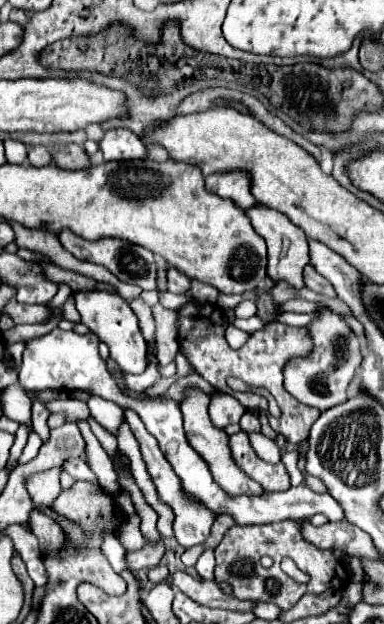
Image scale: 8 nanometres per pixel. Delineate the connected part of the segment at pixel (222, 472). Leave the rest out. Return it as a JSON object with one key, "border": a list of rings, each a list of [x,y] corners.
{"border":[[[186,393],[186,401],[182,401],[182,405],[180,405],[182,415],[184,415],[184,431],[186,431],[190,445],[208,463],[212,479],[226,491],[226,495],[230,495],[230,497],[264,495],[262,485],[258,485],[254,479],[246,477],[246,473],[236,465],[230,445],[228,445],[228,435],[224,431],[216,429],[208,417],[208,403],[210,403],[210,397],[202,397],[202,393]]]}

